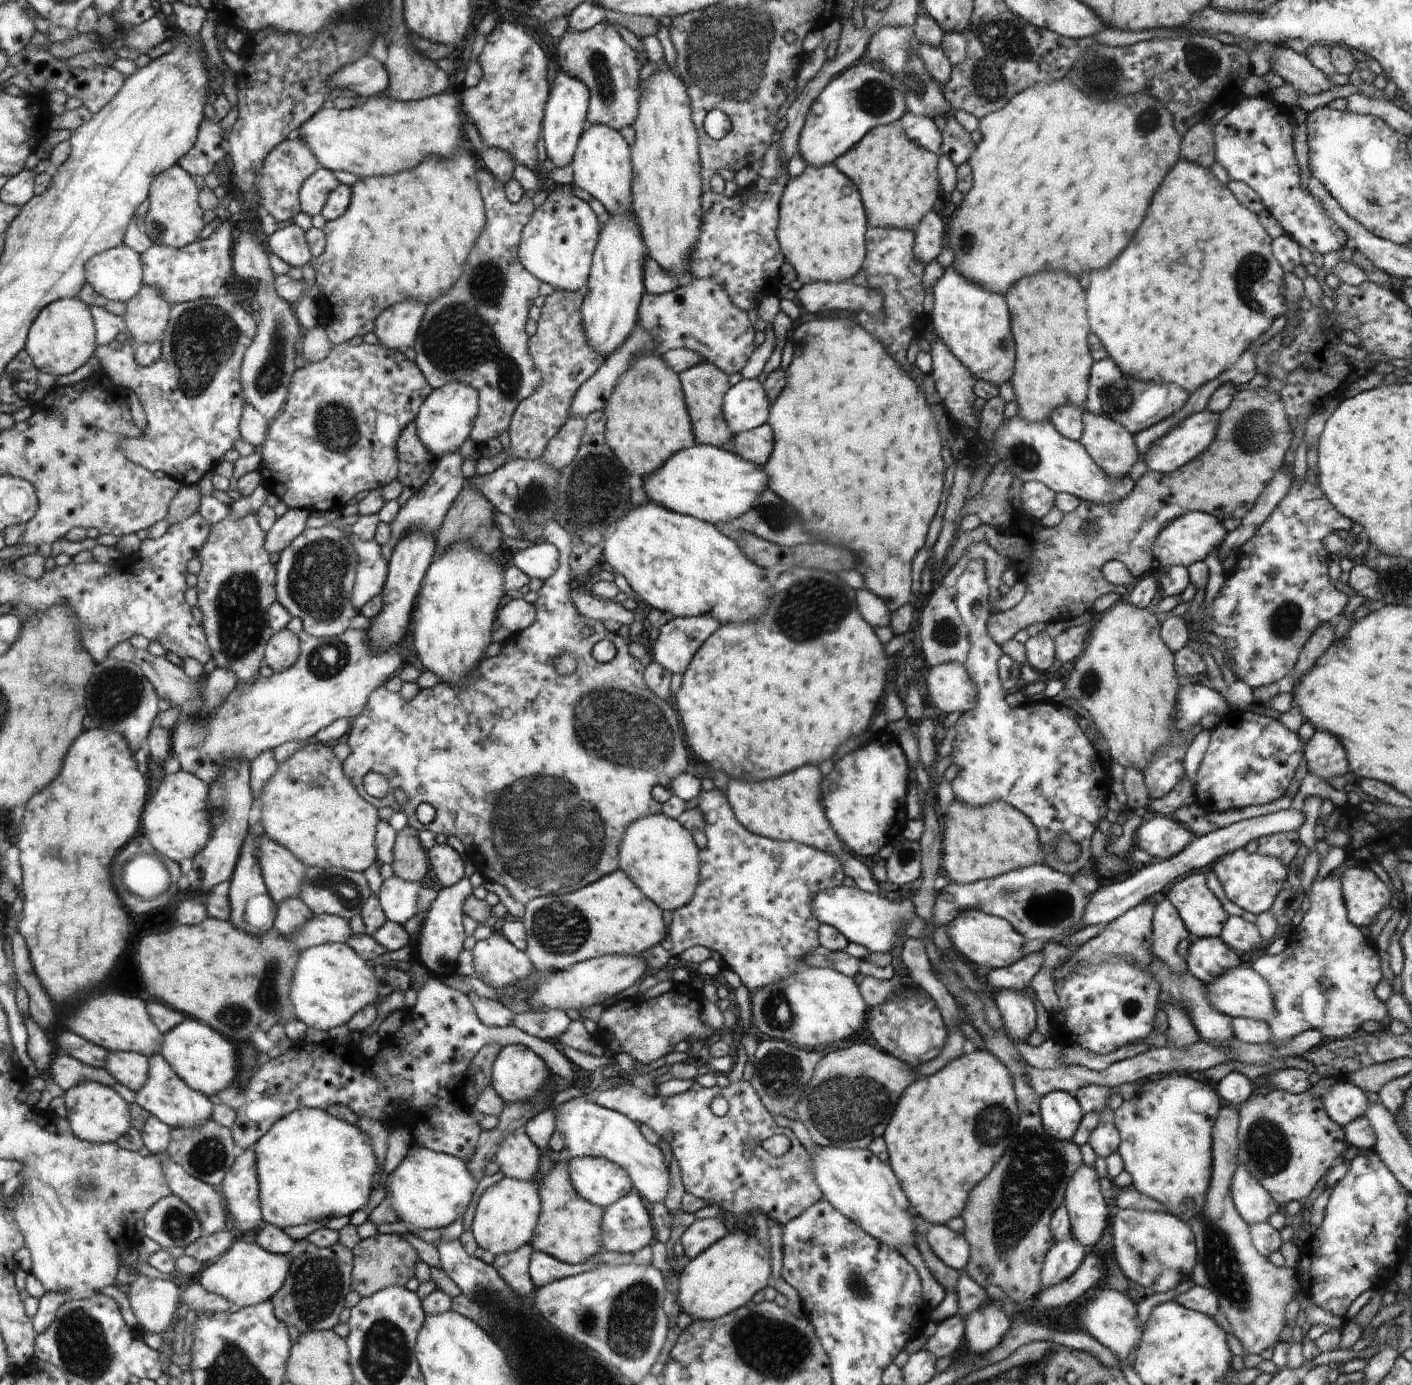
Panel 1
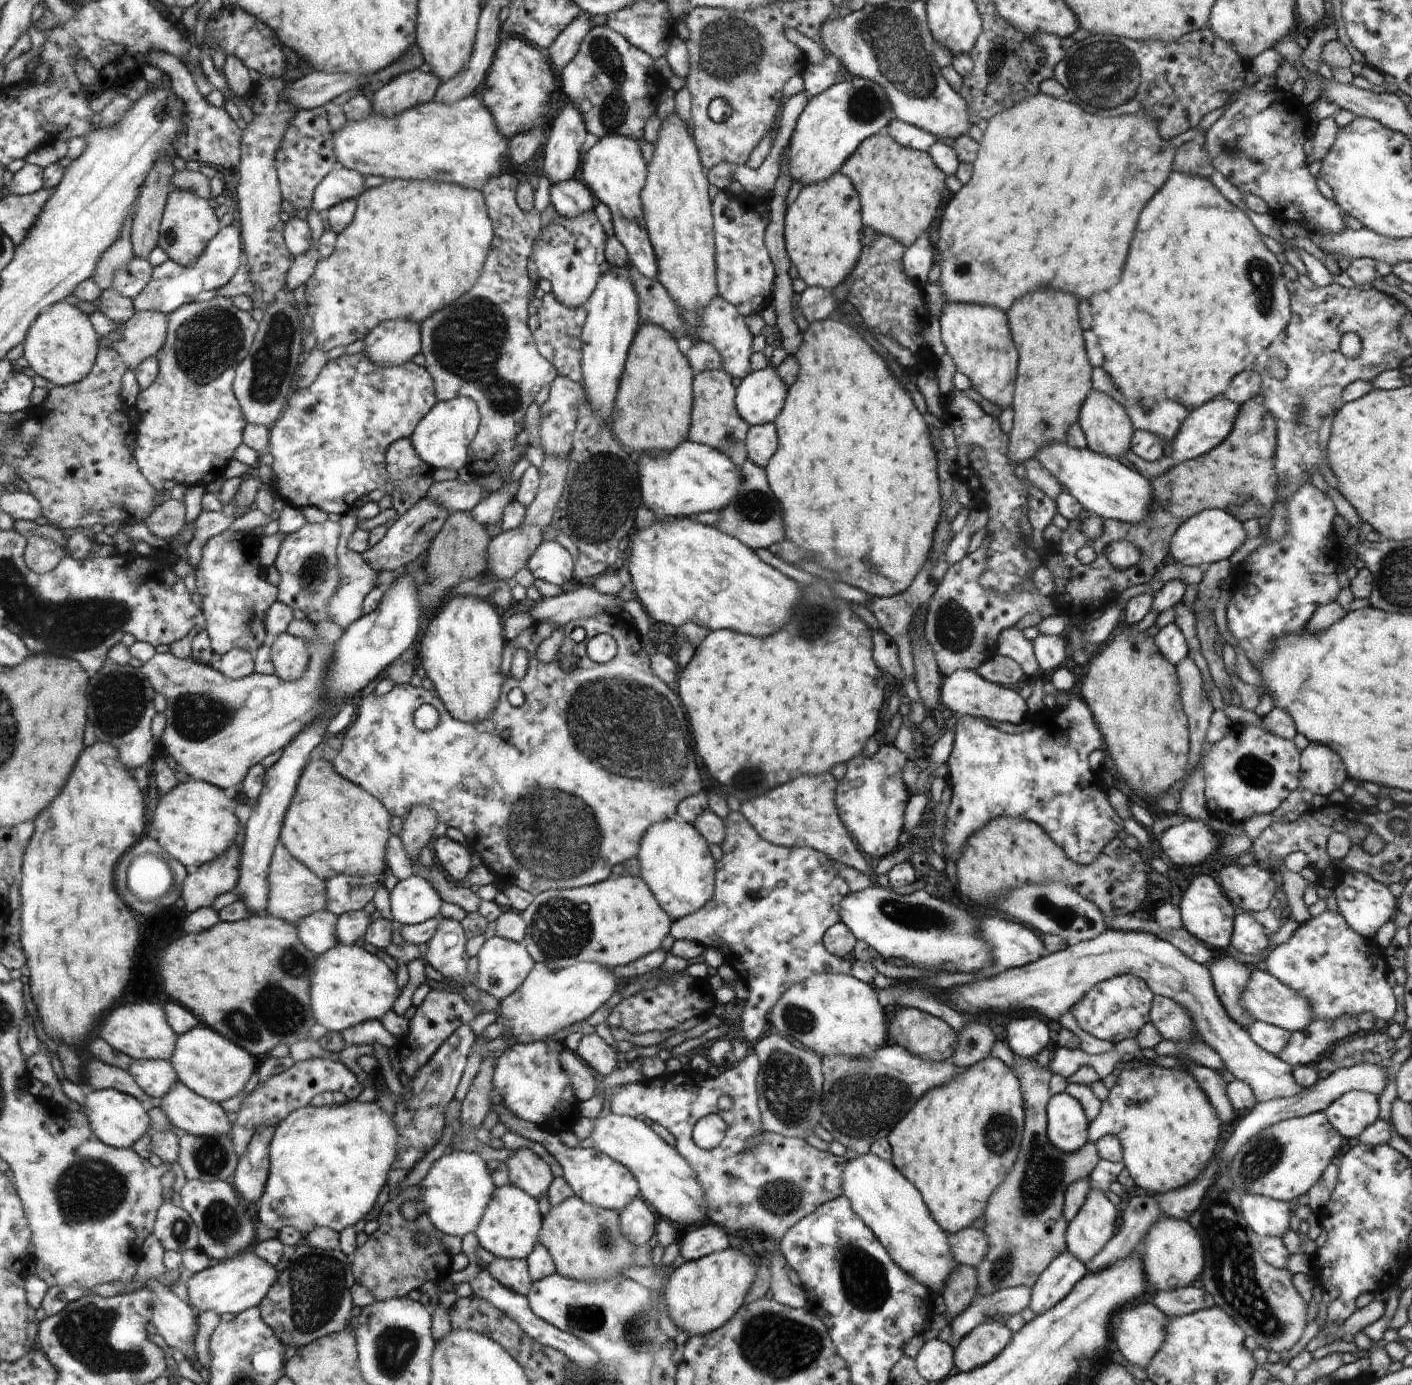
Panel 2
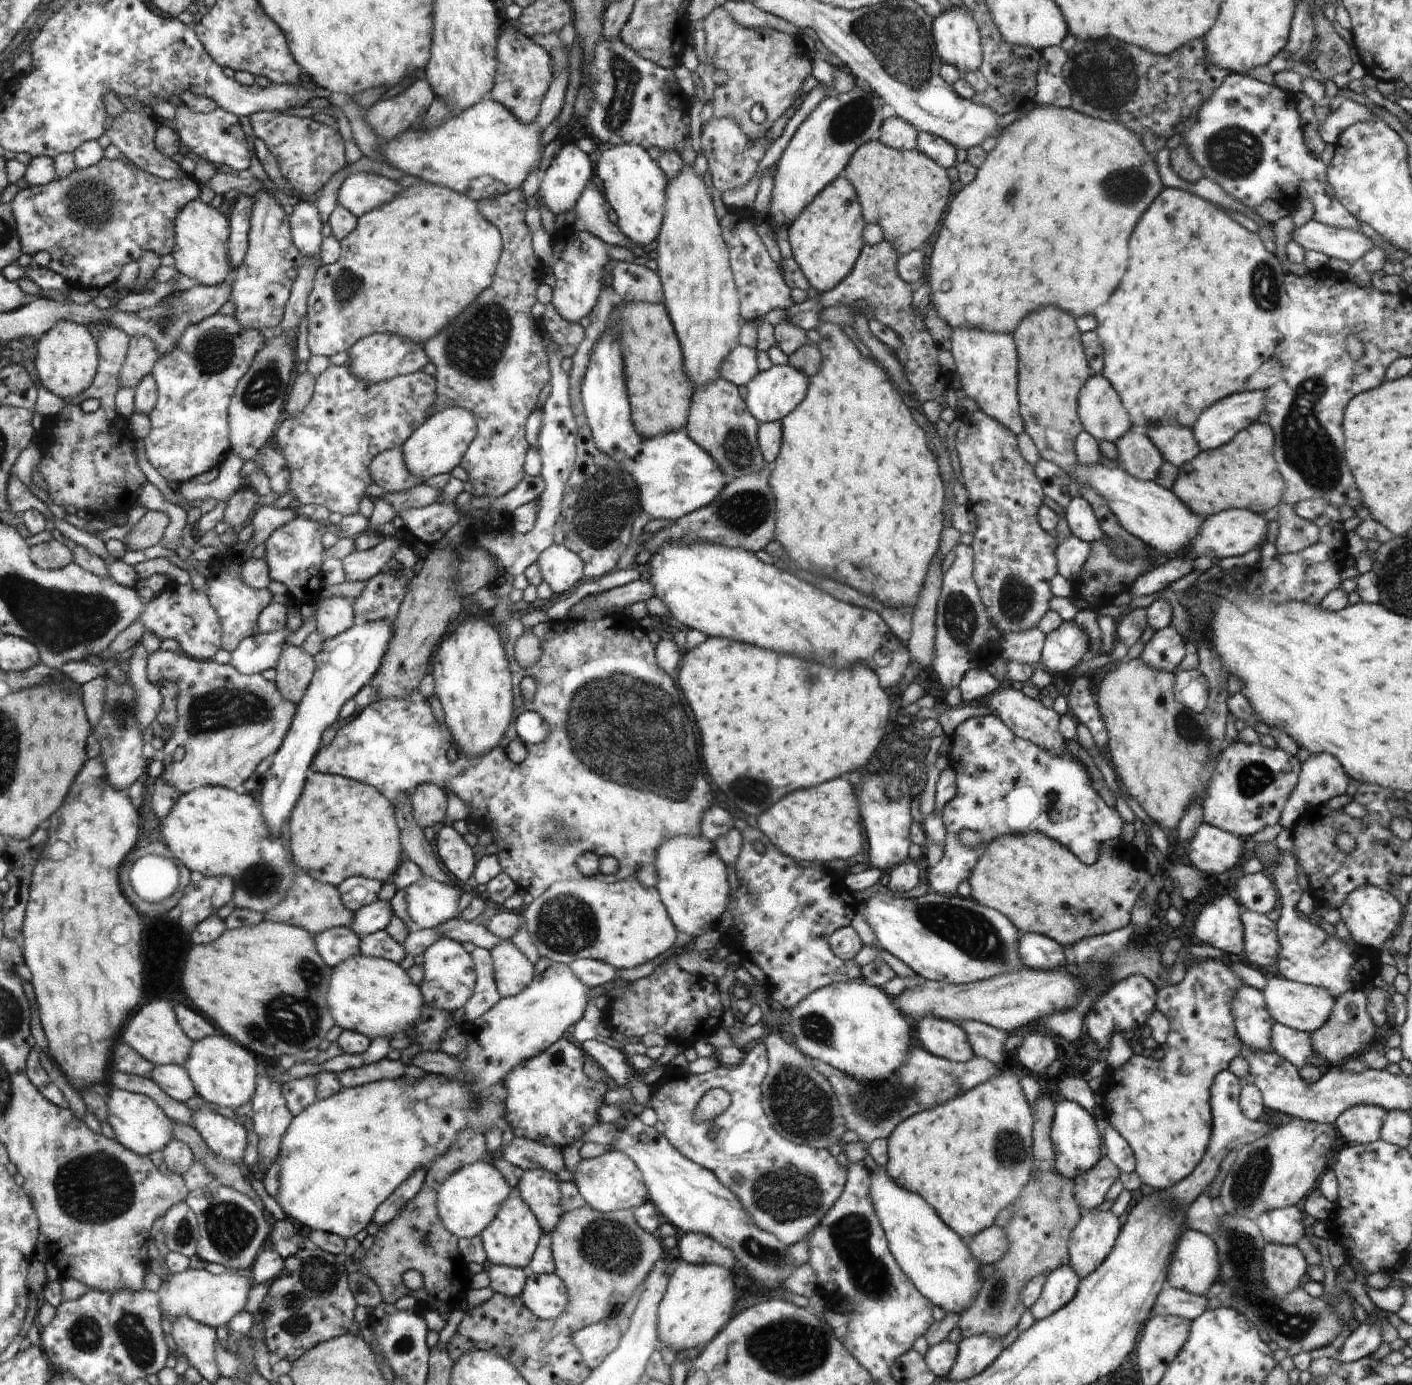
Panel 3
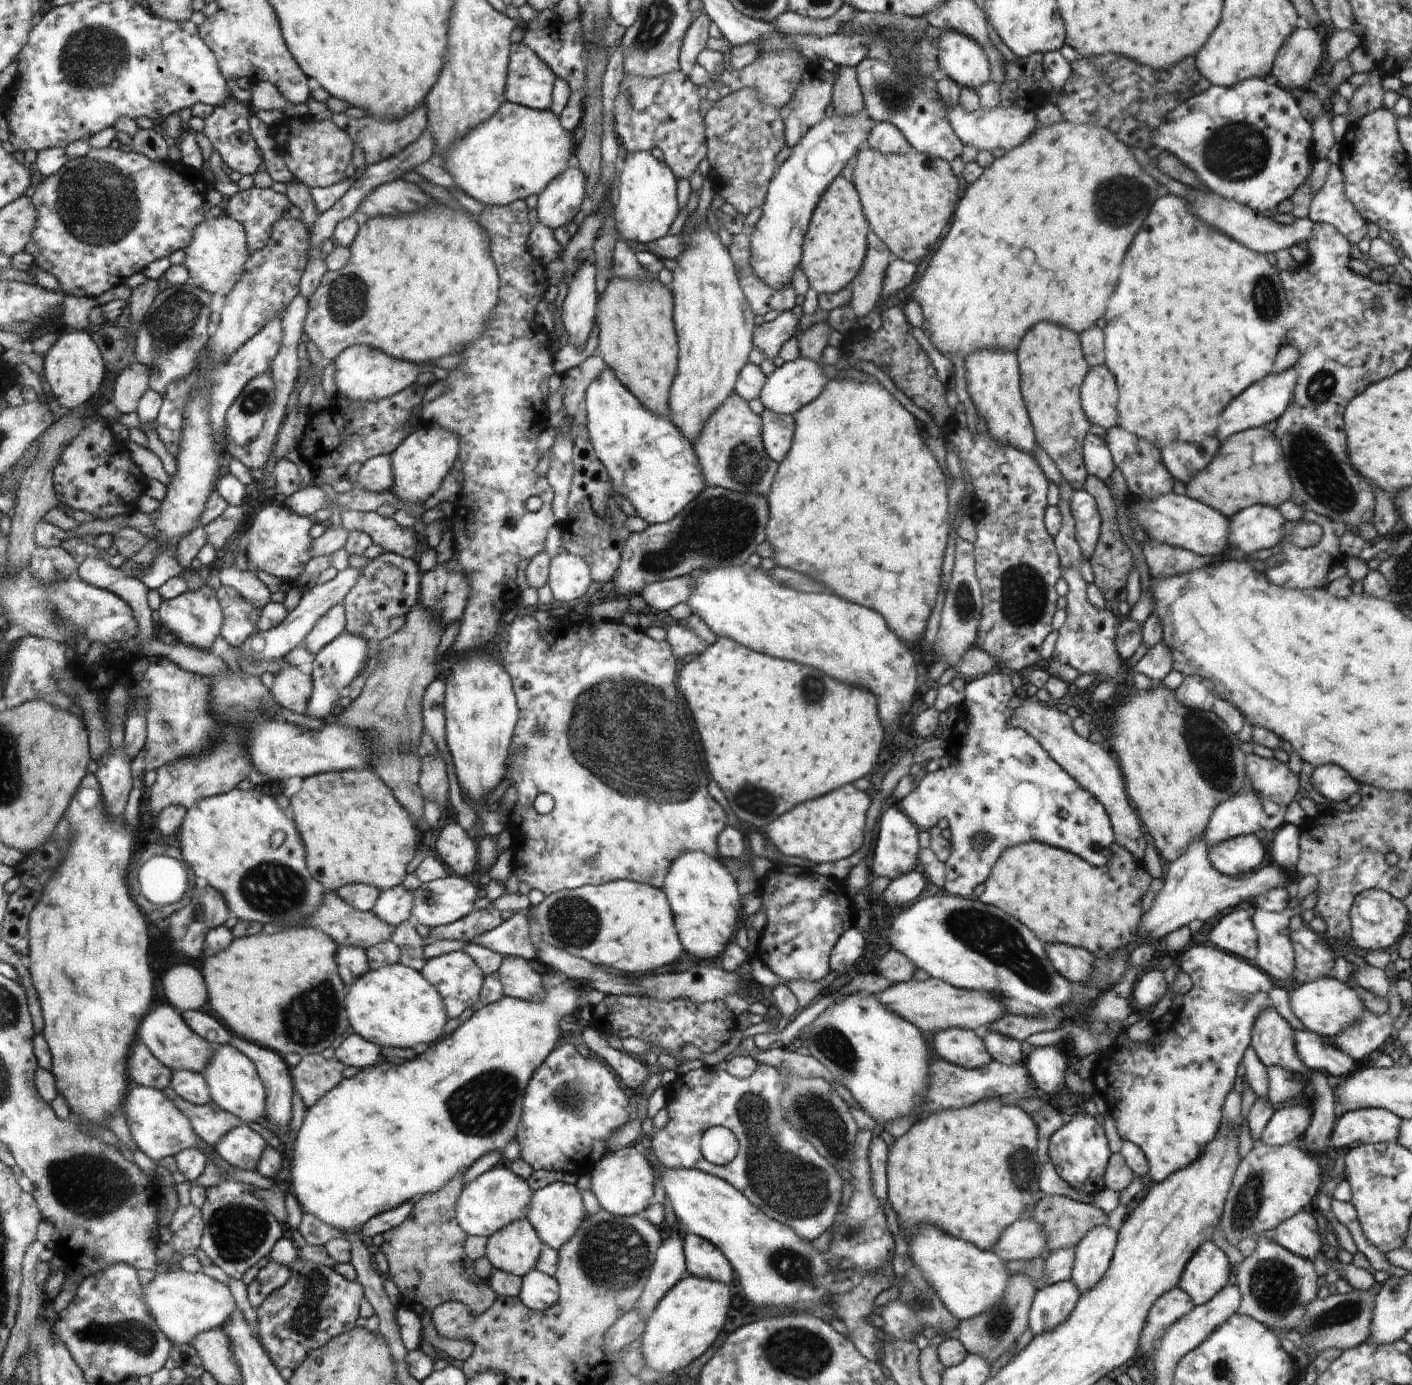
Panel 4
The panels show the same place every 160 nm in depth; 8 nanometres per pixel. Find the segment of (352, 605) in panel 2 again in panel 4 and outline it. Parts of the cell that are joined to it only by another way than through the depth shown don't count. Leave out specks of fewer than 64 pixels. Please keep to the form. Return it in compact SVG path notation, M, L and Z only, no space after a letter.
M343 604L333 606L310 630L302 645L314 656L328 643L346 632L347 619Z

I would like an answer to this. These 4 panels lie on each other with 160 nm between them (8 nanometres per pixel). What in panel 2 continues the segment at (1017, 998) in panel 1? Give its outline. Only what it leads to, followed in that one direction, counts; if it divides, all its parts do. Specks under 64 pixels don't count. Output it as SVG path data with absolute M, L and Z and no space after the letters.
M1011 1015L1007 1033L1011 1051L1023 1059L1034 1059L1044 1048L1051 1048L1050 1031L1042 1020L1030 1016Z

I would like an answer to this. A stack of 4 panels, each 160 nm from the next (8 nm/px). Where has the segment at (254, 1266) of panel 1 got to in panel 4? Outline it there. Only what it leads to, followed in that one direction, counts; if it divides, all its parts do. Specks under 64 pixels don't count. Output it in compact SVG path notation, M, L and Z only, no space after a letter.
M184 1269L160 1271L143 1288L150 1316L176 1346L191 1343L198 1333L222 1326L236 1308L231 1290L204 1273L190 1274Z

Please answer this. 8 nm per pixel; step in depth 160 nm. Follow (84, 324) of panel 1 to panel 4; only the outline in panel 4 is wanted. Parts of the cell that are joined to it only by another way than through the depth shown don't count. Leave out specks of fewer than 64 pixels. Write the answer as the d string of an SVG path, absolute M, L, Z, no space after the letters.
M76 331L62 335L46 356L44 372L46 380L52 386L53 397L57 398L60 406L71 411L86 402L90 402L100 392L108 374L107 365L105 360L102 359L102 355L100 355L98 345L86 334L86 331Z

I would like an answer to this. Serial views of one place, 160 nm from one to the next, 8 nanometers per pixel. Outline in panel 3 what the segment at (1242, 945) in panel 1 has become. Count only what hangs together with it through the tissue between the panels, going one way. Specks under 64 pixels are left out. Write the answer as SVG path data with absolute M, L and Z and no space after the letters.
M1243 910L1240 916L1244 952L1252 966L1265 970L1279 959L1280 942L1275 922L1260 913Z

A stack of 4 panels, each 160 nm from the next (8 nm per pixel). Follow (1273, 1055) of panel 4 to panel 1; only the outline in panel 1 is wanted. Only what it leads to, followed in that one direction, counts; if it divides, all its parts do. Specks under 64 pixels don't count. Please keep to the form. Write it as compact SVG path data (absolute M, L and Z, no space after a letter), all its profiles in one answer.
M1190 936L1187 969L1208 985L1224 971L1241 964L1240 957L1221 937L1198 938Z

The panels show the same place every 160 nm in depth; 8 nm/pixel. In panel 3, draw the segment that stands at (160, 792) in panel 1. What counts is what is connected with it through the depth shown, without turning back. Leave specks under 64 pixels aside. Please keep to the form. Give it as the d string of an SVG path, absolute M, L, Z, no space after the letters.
M218 786L199 787L195 791L180 794L169 812L161 821L161 834L174 858L190 871L200 872L203 876L232 876L236 880L234 904L237 908L266 913L278 906L291 891L295 883L292 853L284 848L279 836L274 836L267 829L262 805L252 798L252 794L238 794L238 791Z

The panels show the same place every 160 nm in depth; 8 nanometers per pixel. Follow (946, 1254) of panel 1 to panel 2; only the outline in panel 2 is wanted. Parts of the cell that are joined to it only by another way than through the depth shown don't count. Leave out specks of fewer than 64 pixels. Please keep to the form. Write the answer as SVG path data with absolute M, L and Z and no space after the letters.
M968 1227L954 1234L948 1234L947 1239L958 1264L968 1264L976 1268L990 1250L990 1241L982 1229Z

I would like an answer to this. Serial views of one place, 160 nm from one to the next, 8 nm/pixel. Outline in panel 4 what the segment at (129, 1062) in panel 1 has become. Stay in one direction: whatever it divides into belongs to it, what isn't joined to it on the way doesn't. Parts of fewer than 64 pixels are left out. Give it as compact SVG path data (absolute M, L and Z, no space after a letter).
M180 1069L171 1076L171 1088L193 1105L205 1105L211 1100L210 1086L200 1073Z

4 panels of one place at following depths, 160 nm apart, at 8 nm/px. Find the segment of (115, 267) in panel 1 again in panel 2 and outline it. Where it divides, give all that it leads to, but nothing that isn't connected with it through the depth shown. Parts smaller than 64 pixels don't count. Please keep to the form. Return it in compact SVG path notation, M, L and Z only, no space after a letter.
M134 256L126 269L116 272L111 287L134 300L151 282L153 272L154 267L150 265L148 260Z

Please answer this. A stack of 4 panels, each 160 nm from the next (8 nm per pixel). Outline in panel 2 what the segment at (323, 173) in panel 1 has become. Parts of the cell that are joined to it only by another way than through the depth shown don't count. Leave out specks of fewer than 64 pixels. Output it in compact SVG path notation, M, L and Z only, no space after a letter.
M336 164L334 170L315 188L314 203L311 209L324 210L342 203L346 199L358 198L367 191L364 186L365 175L357 170L344 168Z

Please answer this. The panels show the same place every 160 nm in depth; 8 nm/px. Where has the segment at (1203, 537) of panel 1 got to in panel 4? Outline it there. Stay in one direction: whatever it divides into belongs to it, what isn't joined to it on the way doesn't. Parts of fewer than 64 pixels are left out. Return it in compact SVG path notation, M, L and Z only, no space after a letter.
M1254 505L1242 509L1229 519L1229 546L1246 554L1272 548L1280 544L1286 521L1278 507Z

